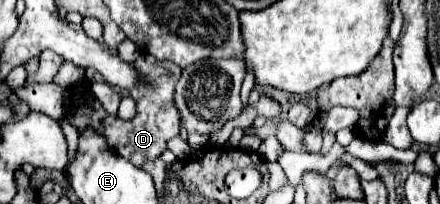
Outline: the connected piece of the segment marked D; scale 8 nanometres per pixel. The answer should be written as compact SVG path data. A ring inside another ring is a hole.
M141 54L135 60L135 70L145 80L141 80L137 86L133 86L129 90L129 94L137 102L137 116L133 120L121 122L119 118L109 116L97 99L91 107L83 106L79 110L67 112L67 120L77 130L85 130L87 126L97 128L97 132L107 136L109 146L117 148L117 152L123 158L127 158L129 162L133 162L135 166L141 166L143 160L159 158L159 154L165 150L165 142L179 134L179 110L173 100L173 94L175 94L178 80L181 78L181 68L173 62L158 61L150 54Z

